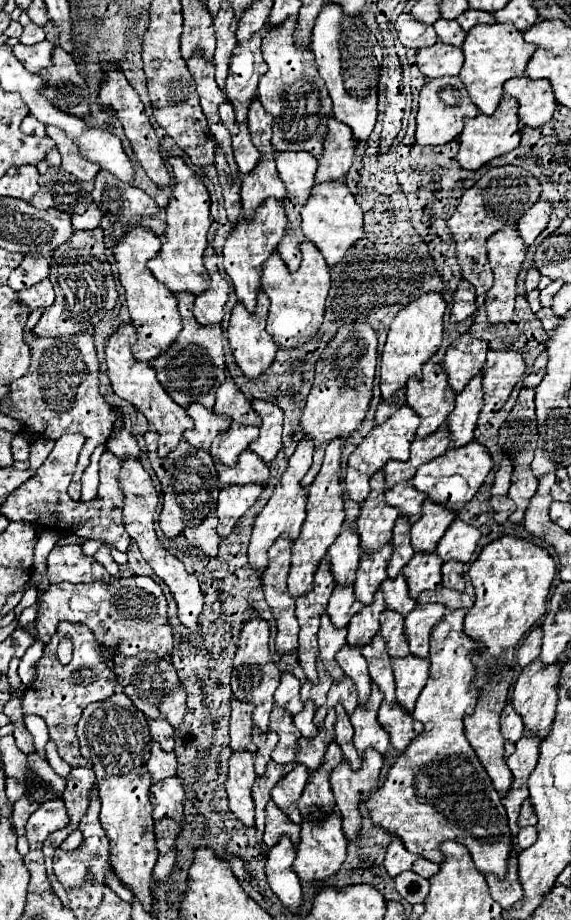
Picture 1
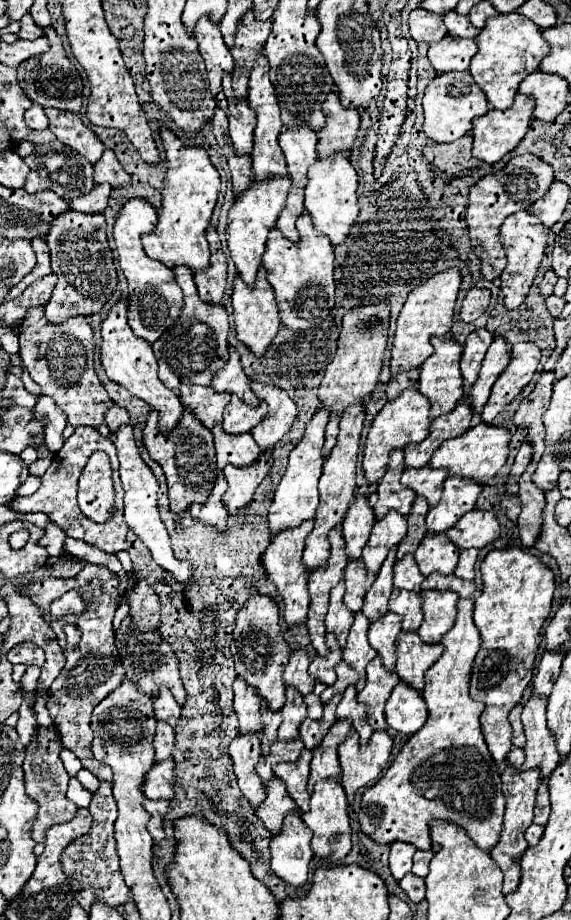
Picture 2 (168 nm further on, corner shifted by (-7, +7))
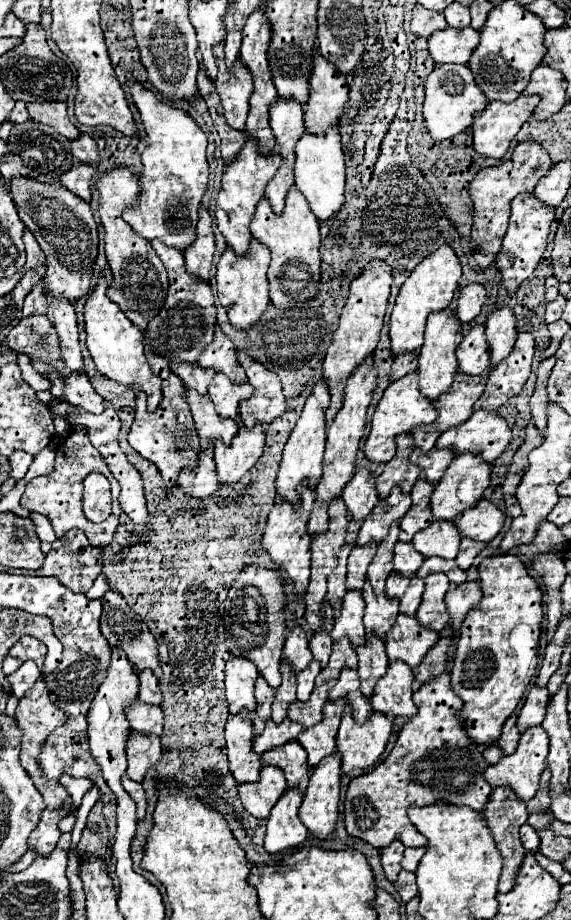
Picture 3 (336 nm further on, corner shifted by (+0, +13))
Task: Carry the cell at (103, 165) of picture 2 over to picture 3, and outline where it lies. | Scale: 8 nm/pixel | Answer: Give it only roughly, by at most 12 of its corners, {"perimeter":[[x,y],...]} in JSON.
{"perimeter":[[88,134],[72,142],[80,164],[100,164],[98,146]]}

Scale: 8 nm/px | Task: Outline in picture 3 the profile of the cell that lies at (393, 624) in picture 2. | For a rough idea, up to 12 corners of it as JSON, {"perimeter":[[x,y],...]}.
{"perimeter":[[364,586],[366,632],[384,638],[398,602]]}

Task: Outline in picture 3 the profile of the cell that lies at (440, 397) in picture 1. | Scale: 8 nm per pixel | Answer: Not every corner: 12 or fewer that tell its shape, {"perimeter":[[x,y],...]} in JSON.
{"perimeter":[[430,314],[418,358],[420,392],[438,400],[458,370],[460,320]]}

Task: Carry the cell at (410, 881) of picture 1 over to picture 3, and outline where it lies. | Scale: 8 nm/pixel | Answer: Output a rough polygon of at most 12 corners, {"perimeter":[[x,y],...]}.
{"perimeter":[[402,870],[394,882],[404,902],[418,896],[414,872]]}

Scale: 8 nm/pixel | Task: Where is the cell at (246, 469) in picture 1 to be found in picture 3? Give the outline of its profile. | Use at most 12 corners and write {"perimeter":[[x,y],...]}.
{"perimeter":[[186,394],[202,448],[230,442],[238,422],[220,418],[208,396]]}

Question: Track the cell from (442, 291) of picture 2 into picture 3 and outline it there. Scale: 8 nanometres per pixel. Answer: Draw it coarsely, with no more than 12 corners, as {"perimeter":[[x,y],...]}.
{"perimeter":[[450,246],[424,258],[390,314],[390,352],[416,352],[460,280]]}

